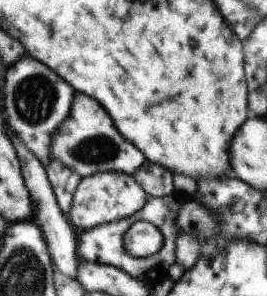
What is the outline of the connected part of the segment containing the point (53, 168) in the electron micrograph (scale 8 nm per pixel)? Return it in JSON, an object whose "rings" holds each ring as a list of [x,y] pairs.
{"rings":[[[52,160],[46,167],[46,174],[54,191],[61,211],[68,215],[73,201],[73,193],[81,181],[81,174],[65,166],[59,160]]]}

